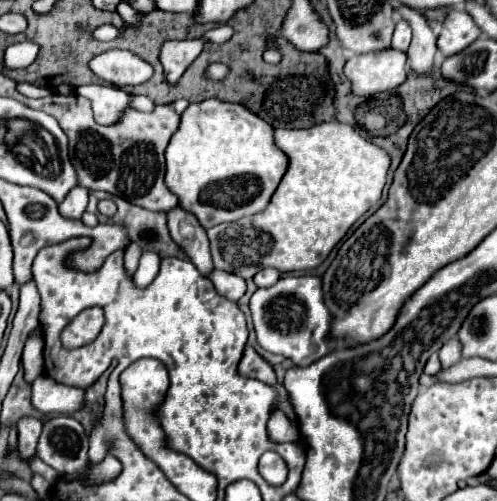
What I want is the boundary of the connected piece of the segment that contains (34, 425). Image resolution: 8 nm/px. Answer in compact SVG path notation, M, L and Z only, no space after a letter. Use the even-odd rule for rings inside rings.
M21 418L17 422L17 432L19 432L19 456L29 464L35 456L37 440L41 434L43 422L37 418Z

